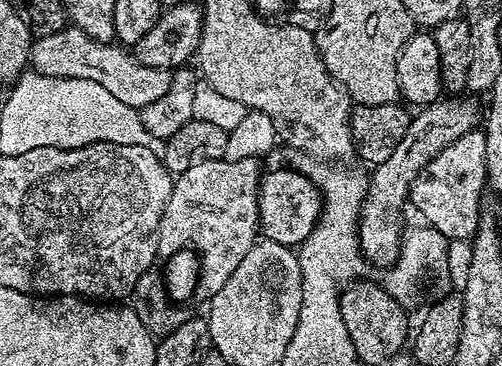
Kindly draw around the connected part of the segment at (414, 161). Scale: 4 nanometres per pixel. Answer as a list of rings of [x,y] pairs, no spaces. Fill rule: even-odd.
[[[450,95],[439,99],[431,105],[421,106],[411,116],[408,132],[404,139],[384,163],[373,166],[369,174],[370,187],[366,193],[366,202],[362,205],[362,216],[358,219],[358,248],[363,258],[374,265],[389,267],[398,259],[398,250],[402,248],[402,208],[407,208],[410,200],[410,188],[420,171],[448,147],[448,143],[456,143],[473,129],[479,128],[483,120],[483,110],[478,110],[474,101],[465,101],[462,95]],[[450,97],[450,98],[448,98]]]

